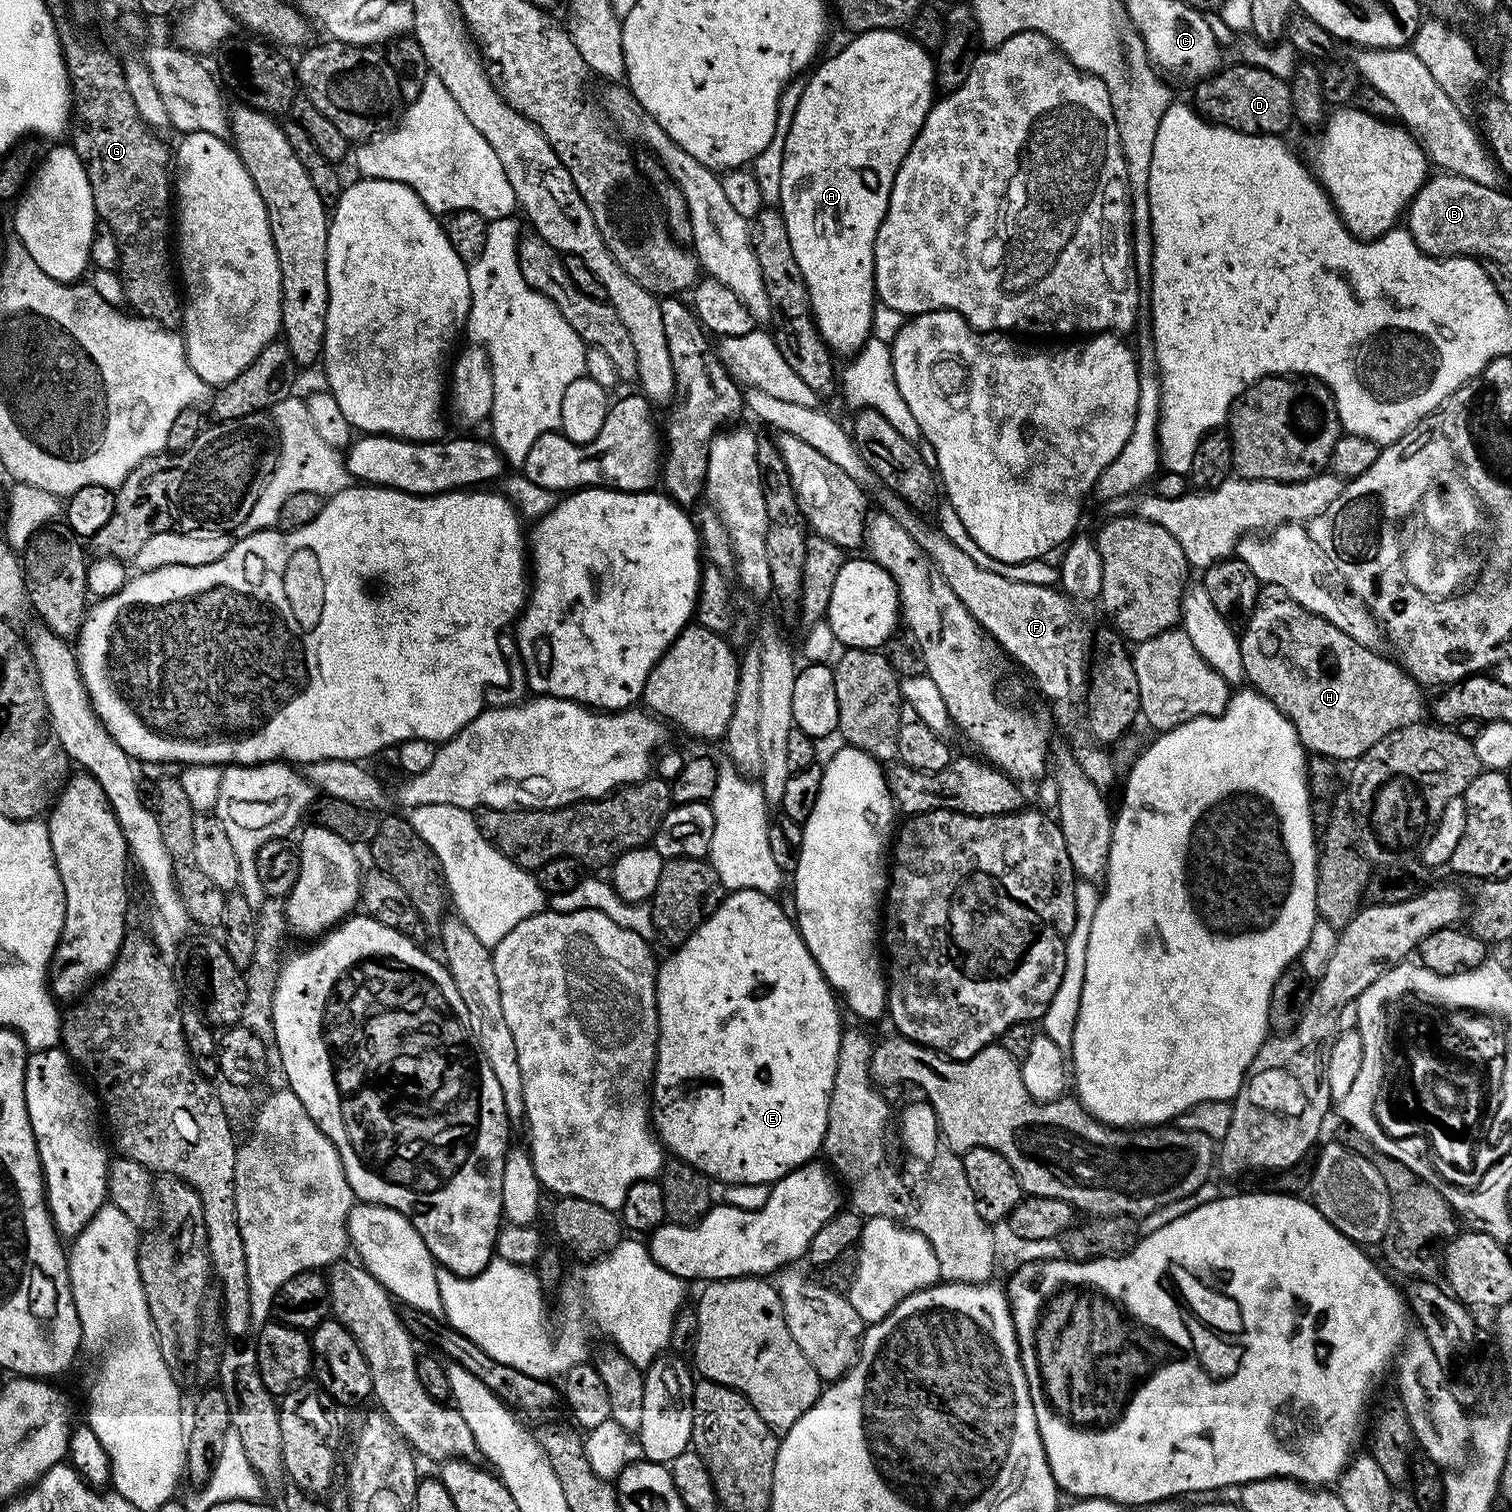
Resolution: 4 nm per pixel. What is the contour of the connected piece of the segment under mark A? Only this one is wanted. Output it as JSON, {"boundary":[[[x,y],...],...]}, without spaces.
{"boundary":[[[874,30],[853,35],[851,39],[852,41],[841,52],[834,53],[829,60],[821,59],[811,69],[811,72],[813,71],[812,77],[804,84],[802,98],[798,102],[798,110],[794,110],[794,122],[790,122],[790,134],[786,134],[786,142],[784,143],[782,186],[780,187],[780,203],[778,205],[778,211],[783,214],[786,230],[790,234],[790,246],[794,246],[794,258],[798,258],[798,266],[802,269],[802,278],[806,278],[806,290],[810,294],[810,306],[812,307],[812,316],[816,319],[816,328],[833,353],[837,357],[846,356],[845,358],[854,357],[873,335],[872,315],[875,314],[876,308],[878,309],[876,279],[874,278],[874,242],[878,238],[878,226],[882,226],[882,218],[886,218],[894,178],[898,174],[910,146],[916,141],[926,122],[928,111],[934,103],[934,89],[936,88],[936,65],[933,53],[912,39],[911,35],[900,30]]]}

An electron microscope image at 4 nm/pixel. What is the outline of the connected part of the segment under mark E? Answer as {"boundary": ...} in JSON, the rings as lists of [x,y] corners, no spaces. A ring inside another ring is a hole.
{"boundary":[[[758,890],[728,892],[720,905],[708,915],[708,919],[702,922],[702,926],[687,936],[665,960],[661,959],[656,970],[656,1009],[660,1015],[660,1033],[656,1047],[656,1072],[652,1076],[650,1093],[652,1126],[661,1145],[675,1159],[694,1166],[713,1181],[721,1180],[724,1186],[775,1184],[788,1172],[809,1163],[815,1157],[812,1155],[821,1151],[827,1134],[828,1103],[838,1070],[841,1005],[824,971],[817,966],[806,942],[800,937],[799,928],[790,919],[789,913],[788,916],[784,913],[783,906],[776,899],[775,895]]]}

